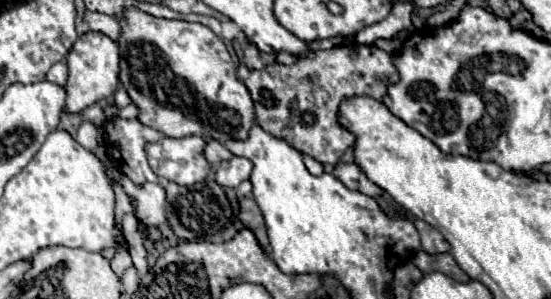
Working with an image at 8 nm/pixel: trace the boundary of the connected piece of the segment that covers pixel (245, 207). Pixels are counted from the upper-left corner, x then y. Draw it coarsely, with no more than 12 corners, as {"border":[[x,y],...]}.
{"border":[[254,198],[240,200],[240,222],[268,250],[262,212]]}

